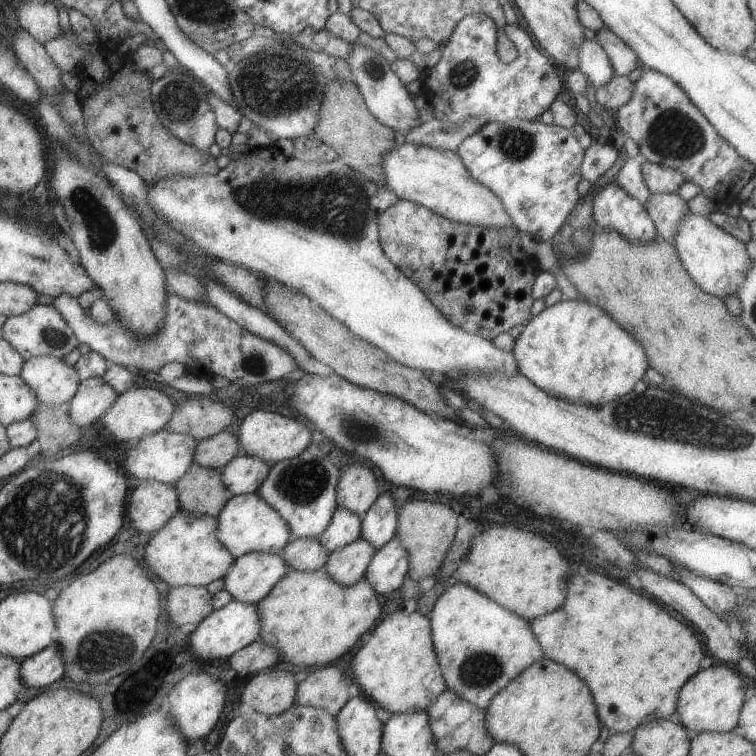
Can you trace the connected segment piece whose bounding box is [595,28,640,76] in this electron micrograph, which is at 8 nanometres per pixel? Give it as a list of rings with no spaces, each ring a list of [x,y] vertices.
[[[602,28],[595,32],[598,38],[598,43],[602,46],[612,68],[614,74],[618,76],[627,76],[639,66],[639,59],[636,52],[626,46],[616,34],[613,34],[609,29]]]

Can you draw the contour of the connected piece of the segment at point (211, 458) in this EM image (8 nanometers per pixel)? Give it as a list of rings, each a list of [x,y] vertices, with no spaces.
[[[228,430],[203,439],[194,454],[194,462],[208,469],[222,470],[226,464],[241,453],[239,440]]]

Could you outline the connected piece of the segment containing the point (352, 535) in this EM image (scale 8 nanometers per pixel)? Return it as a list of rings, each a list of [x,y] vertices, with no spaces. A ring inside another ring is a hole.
[[[339,507],[334,512],[332,521],[328,524],[326,530],[317,540],[330,554],[334,550],[343,548],[354,542],[354,540],[358,540],[361,535],[362,519],[360,519],[360,516],[346,508]]]

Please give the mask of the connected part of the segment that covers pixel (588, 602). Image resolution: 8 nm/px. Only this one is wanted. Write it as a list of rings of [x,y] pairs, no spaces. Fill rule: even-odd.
[[[598,572],[571,575],[566,589],[567,594],[566,600],[564,600],[564,606],[558,610],[554,610],[552,614],[546,614],[546,616],[542,616],[542,618],[532,620],[532,632],[534,632],[536,640],[538,640],[538,643],[542,646],[542,652],[544,652],[545,658],[562,664],[566,666],[566,668],[570,668],[572,672],[576,672],[576,674],[588,684],[590,693],[594,696],[594,703],[596,704],[597,714],[602,727],[608,727],[611,732],[615,733],[628,733],[635,731],[638,726],[653,722],[654,720],[668,719],[676,716],[679,692],[682,686],[684,686],[692,676],[700,672],[702,669],[700,666],[701,660],[706,657],[706,652],[704,652],[705,646],[703,645],[702,638],[696,632],[696,629],[691,625],[686,626],[686,624],[682,624],[680,620],[676,620],[674,616],[670,616],[658,602],[654,602],[654,600],[650,600],[648,596],[644,596],[644,594],[640,592],[640,589],[634,589],[628,586],[626,582],[612,580],[612,578],[608,578],[608,576],[604,576],[604,574],[598,574]]]

